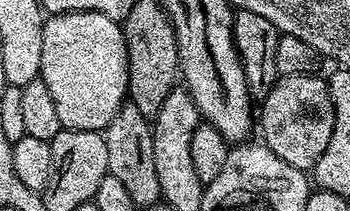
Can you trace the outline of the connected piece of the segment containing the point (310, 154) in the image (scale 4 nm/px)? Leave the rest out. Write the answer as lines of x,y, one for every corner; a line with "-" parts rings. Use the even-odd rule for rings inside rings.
317,73
297,74
296,76
281,75
268,92
268,96
261,99
260,102
261,141
272,152
276,152
276,156
280,156
280,160
284,160
284,164
292,164
292,168
303,172
313,171
314,165
320,160
320,156
324,156
324,148
328,148
328,140
332,140
334,105
327,79
318,77

